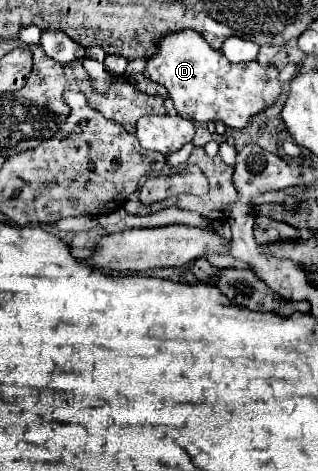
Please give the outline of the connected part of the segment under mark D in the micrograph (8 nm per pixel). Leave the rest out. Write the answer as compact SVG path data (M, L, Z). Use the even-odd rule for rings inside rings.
M178 30L158 40L156 52L146 60L146 76L168 90L180 116L196 122L224 122L242 128L248 120L272 104L282 92L276 68L264 68L256 60L232 64L212 50L196 30Z

